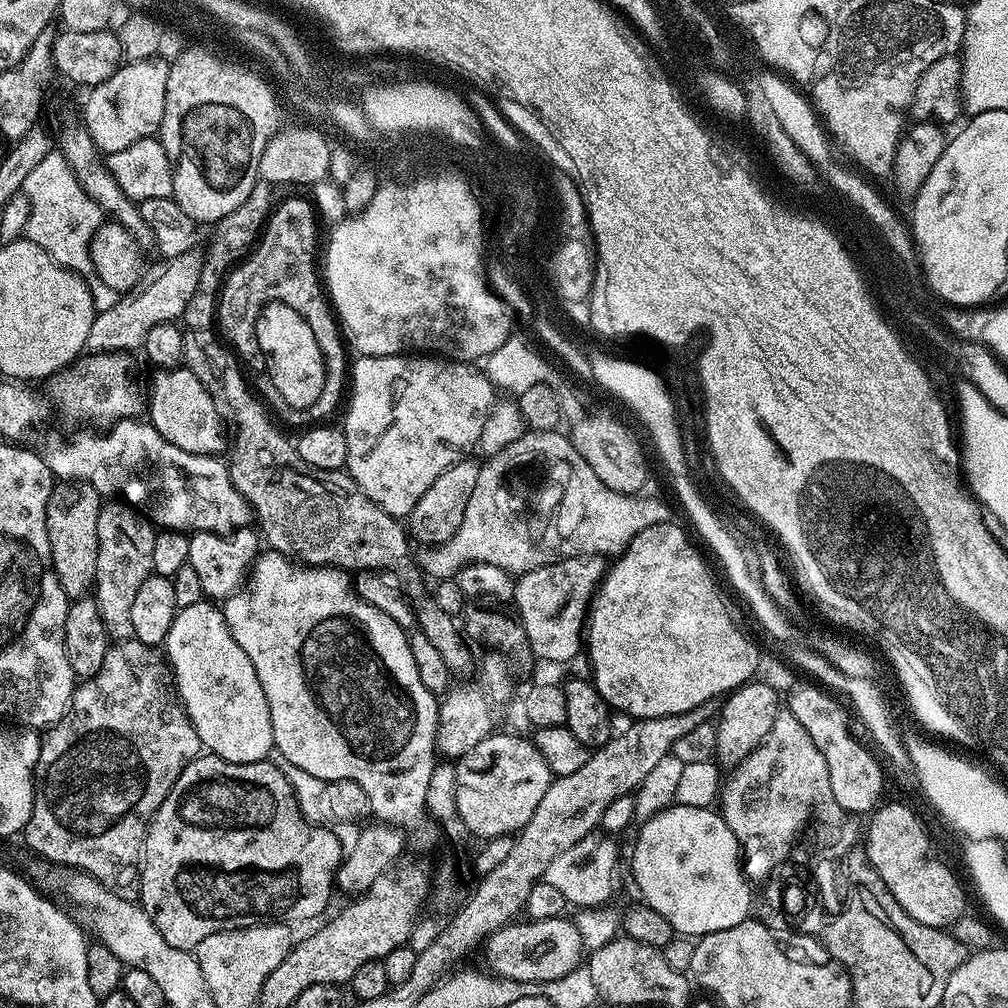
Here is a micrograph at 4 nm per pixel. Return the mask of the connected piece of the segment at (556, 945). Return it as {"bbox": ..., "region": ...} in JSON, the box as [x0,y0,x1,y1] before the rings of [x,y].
{"bbox":[484,915,584,986],"region":[[[561,915],[546,919],[514,920],[489,934],[485,939],[484,958],[487,968],[497,979],[512,980],[522,986],[527,984],[553,984],[569,977],[578,967],[584,944],[577,923]]]}

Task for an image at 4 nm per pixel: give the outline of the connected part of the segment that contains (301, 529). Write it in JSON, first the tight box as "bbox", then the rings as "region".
{"bbox":[183,327,410,574],"region":[[[185,327],[183,334],[183,367],[188,368],[194,378],[202,382],[202,386],[206,386],[206,394],[210,394],[220,419],[231,427],[232,424],[236,427],[236,433],[233,436],[231,433],[230,451],[226,456],[228,473],[238,494],[242,494],[244,501],[252,508],[255,523],[260,523],[260,532],[268,539],[267,547],[305,566],[339,568],[349,574],[376,574],[381,571],[379,568],[398,567],[407,558],[408,544],[410,545],[410,536],[405,525],[397,517],[386,514],[386,510],[377,506],[352,481],[347,471],[331,472],[315,468],[302,458],[302,454],[298,454],[295,443],[291,439],[288,441],[287,434],[272,421],[273,413],[266,407],[264,400],[253,391],[249,381],[248,384],[244,381],[244,376],[240,373],[241,361],[221,343],[212,328]]]}

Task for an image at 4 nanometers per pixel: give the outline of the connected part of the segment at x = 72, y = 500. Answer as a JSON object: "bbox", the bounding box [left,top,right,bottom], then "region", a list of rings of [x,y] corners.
{"bbox":[46,482,102,601],"region":[[[60,482],[57,483],[57,488],[54,487],[49,491],[48,493],[48,505],[46,506],[46,526],[48,527],[48,545],[50,546],[50,554],[52,555],[52,568],[54,571],[56,571],[56,577],[58,578],[58,582],[62,586],[62,590],[64,593],[67,594],[69,601],[77,601],[77,600],[83,600],[85,597],[89,595],[95,589],[96,587],[96,575],[98,574],[98,514],[100,513],[101,507],[102,507],[102,497],[100,495],[100,492],[98,490],[94,490],[94,486],[92,484],[81,484],[79,482]]]}

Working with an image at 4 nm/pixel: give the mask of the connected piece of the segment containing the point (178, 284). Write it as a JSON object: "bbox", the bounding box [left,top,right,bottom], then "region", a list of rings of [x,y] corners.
{"bbox":[84,250,203,354],"region":[[[196,250],[178,254],[178,258],[169,260],[163,265],[165,268],[161,276],[154,277],[148,285],[145,283],[135,294],[125,295],[110,310],[97,312],[90,326],[90,334],[84,343],[85,349],[92,354],[106,352],[132,354],[135,353],[135,348],[136,351],[143,349],[150,326],[170,324],[183,317],[194,290],[198,290],[198,278],[202,274],[203,261],[203,255]]]}

